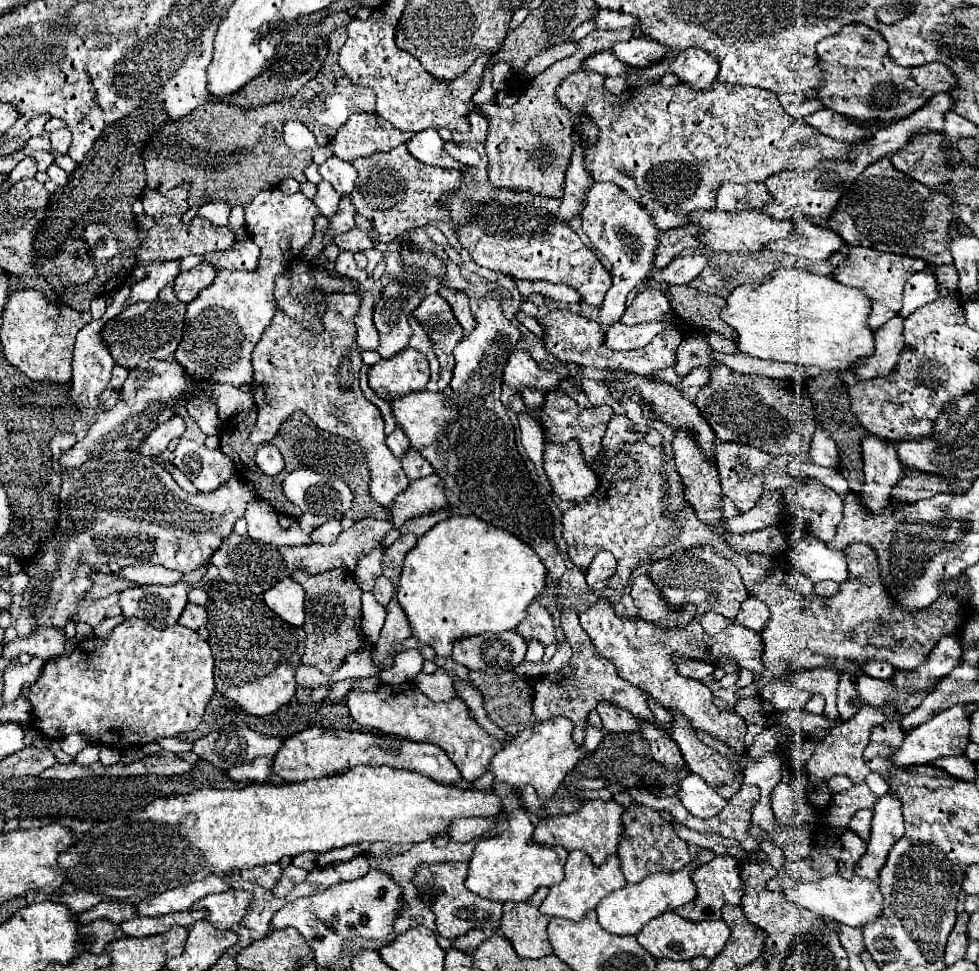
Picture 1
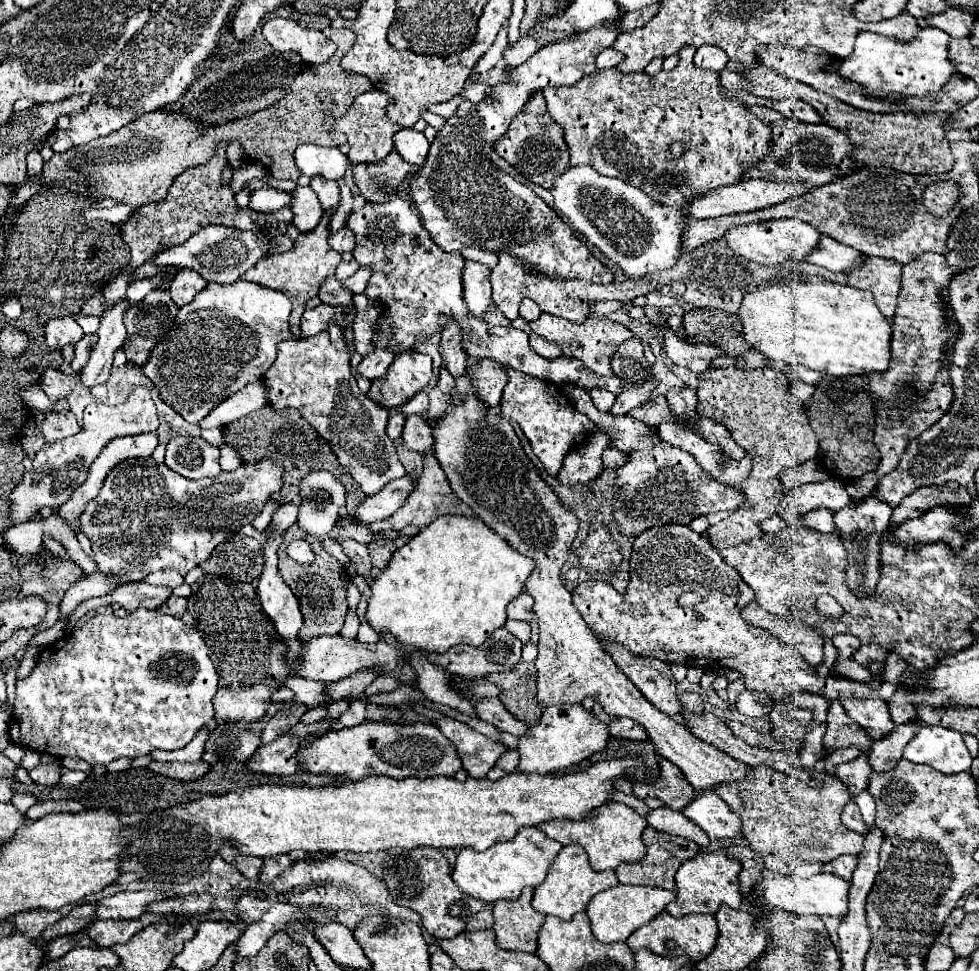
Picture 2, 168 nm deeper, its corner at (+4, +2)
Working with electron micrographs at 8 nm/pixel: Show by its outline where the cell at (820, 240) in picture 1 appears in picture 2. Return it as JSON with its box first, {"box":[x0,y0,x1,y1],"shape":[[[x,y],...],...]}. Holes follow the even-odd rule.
{"box":[806,236,862,272],"shape":[[[822,236],[818,248],[806,258],[810,264],[822,266],[832,272],[850,272],[858,266],[862,266],[862,252],[854,250],[852,246],[840,244],[834,238]]]}

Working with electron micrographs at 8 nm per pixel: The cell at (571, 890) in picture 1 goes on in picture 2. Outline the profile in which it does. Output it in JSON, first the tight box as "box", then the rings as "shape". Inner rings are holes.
{"box":[532,844,618,920],"shape":[[[568,844],[564,846],[558,856],[554,858],[554,862],[548,868],[546,880],[534,888],[534,898],[532,898],[532,906],[534,910],[542,912],[542,914],[552,914],[552,916],[560,916],[562,920],[570,920],[576,912],[584,910],[588,906],[588,902],[602,890],[612,888],[618,884],[618,878],[612,870],[606,872],[594,872],[590,868],[588,862],[588,854],[582,850],[582,846],[578,844]]]}

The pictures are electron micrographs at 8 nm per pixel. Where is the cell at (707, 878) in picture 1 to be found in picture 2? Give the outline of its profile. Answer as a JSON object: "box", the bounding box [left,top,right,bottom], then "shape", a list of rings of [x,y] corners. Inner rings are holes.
{"box":[666,848,742,916],"shape":[[[726,848],[716,852],[698,852],[694,858],[682,862],[676,872],[676,900],[666,906],[666,912],[672,916],[686,916],[686,914],[716,914],[720,904],[728,904],[730,908],[738,910],[742,906],[740,896],[740,860],[728,858]]]}

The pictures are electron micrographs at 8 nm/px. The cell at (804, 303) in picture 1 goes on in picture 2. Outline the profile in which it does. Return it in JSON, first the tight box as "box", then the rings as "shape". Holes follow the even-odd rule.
{"box":[740,278,890,376],"shape":[[[812,278],[810,282],[776,282],[770,286],[764,286],[752,294],[746,294],[740,306],[740,320],[744,324],[744,338],[750,346],[754,346],[756,350],[760,350],[762,354],[766,354],[770,360],[782,360],[786,364],[802,364],[806,368],[818,370],[822,374],[830,374],[830,376],[858,376],[858,374],[872,374],[872,372],[886,372],[888,364],[890,364],[890,322],[884,318],[884,314],[878,310],[878,306],[874,304],[874,298],[868,290],[858,290],[852,286],[842,286],[842,284],[834,284],[822,278]]]}

